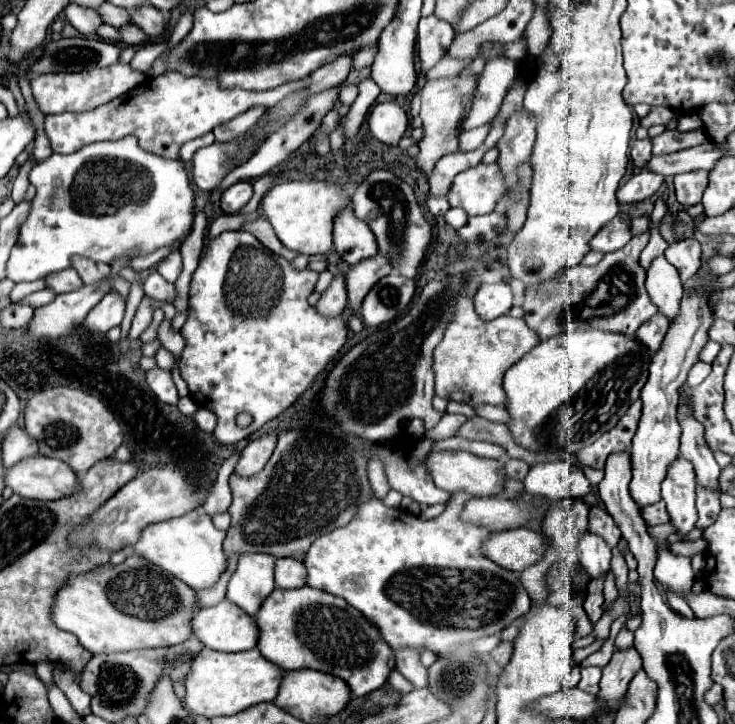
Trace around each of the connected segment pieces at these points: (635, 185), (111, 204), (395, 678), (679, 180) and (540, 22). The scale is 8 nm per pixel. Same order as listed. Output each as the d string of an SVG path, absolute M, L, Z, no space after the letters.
M642 170L638 176L632 176L624 186L618 188L618 204L638 204L656 194L662 182L664 178L658 178L658 174L646 174L646 170Z
M122 138L122 142L94 142L68 156L52 154L32 168L30 182L36 186L32 210L22 224L18 242L14 244L6 266L6 278L12 282L32 282L48 272L66 270L70 268L70 256L74 254L106 264L122 254L146 256L160 246L172 244L192 228L194 192L184 164L142 150L136 138Z
M392 670L392 674L390 674L388 682L392 684L392 688L394 688L394 690L398 690L398 692L402 692L402 694L406 694L406 692L414 690L414 686L412 686L412 684L402 676L402 674L398 674L398 670Z
M694 170L686 174L678 174L674 178L678 202L686 208L692 204L698 204L706 190L706 178L708 178L708 170Z
M536 8L534 18L528 24L528 48L532 50L534 56L540 56L544 52L544 48L550 42L550 36L552 36L552 30L544 16L544 10Z

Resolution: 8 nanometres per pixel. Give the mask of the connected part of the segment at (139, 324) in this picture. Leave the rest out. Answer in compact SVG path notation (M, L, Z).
M144 296L142 302L140 302L140 306L138 306L138 310L136 310L136 316L134 316L134 320L132 320L132 328L130 328L130 332L128 332L128 338L130 338L130 340L140 338L140 334L142 334L142 332L150 326L150 322L152 322L152 314L154 314L154 298Z

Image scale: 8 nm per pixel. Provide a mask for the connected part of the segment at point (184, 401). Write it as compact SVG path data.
M192 396L180 398L180 402L178 402L178 410L180 410L184 416L192 416L198 408L200 408L200 406L198 406L198 402L194 402Z

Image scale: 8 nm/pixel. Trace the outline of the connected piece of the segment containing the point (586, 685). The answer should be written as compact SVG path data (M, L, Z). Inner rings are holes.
M588 666L588 668L582 668L582 678L580 678L580 684L578 688L588 692L588 694L596 694L598 692L598 666Z

